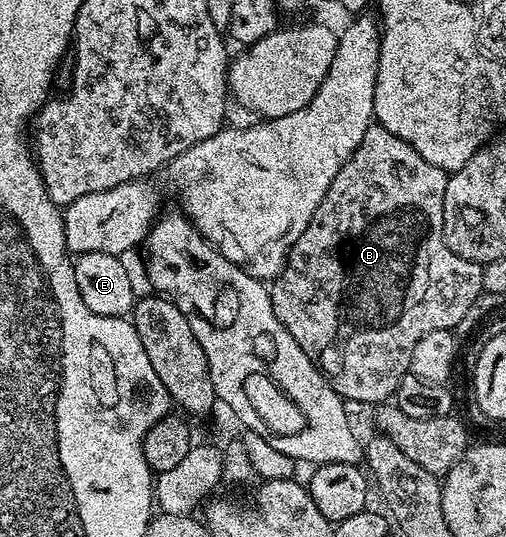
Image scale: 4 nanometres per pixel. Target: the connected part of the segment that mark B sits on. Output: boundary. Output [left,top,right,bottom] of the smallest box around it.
[270,124,484,403]

